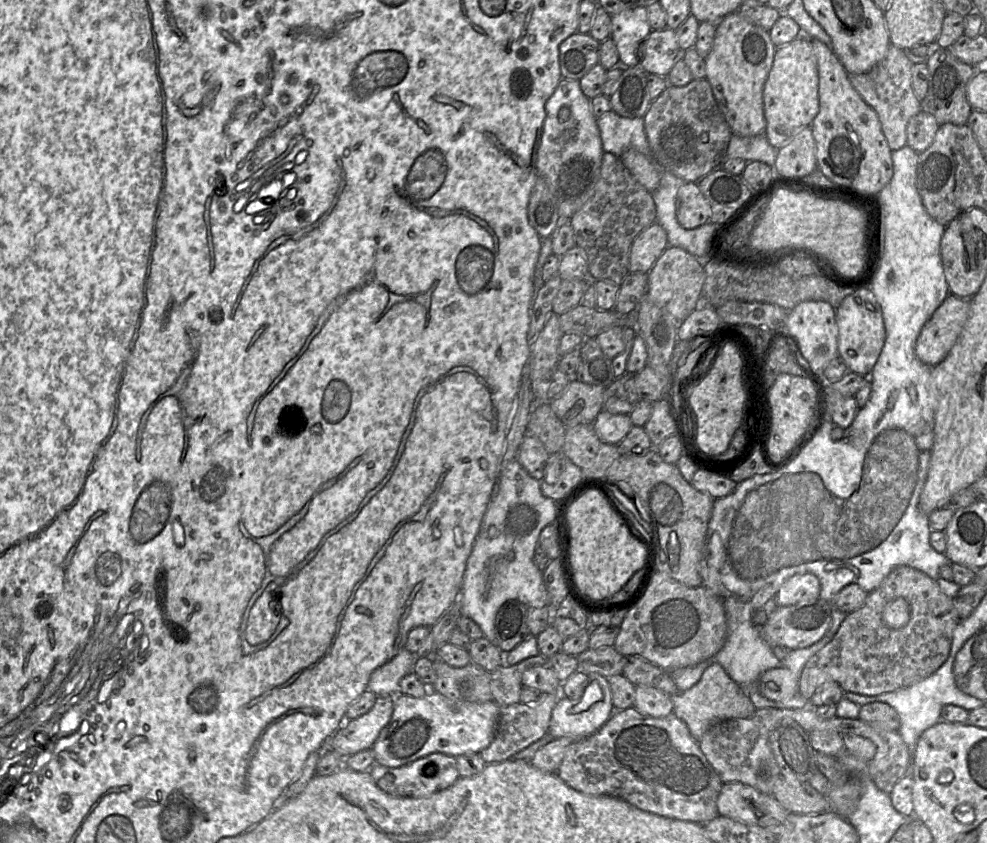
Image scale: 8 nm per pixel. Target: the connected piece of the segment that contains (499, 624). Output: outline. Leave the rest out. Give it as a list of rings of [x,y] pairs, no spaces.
[[[518,600],[506,601],[495,617],[494,644],[508,653],[531,635],[527,625],[528,606]]]

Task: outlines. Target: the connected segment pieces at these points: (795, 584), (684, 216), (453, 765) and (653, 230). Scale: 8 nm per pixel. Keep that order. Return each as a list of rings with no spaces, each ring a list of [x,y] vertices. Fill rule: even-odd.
[[[796,574],[786,580],[776,595],[770,600],[770,606],[762,608],[772,610],[777,606],[790,606],[801,601],[817,601],[820,595],[820,581],[814,574]]]
[[[685,182],[678,190],[676,216],[685,229],[695,229],[711,219],[712,209],[697,182]]]
[[[435,752],[410,764],[391,768],[374,763],[369,770],[376,785],[394,797],[423,798],[452,786],[460,777],[455,757]]]
[[[658,222],[648,226],[631,245],[630,273],[648,273],[668,246],[666,230]]]

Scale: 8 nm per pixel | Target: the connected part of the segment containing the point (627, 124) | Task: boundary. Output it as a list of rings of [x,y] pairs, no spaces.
[[[611,110],[597,118],[597,125],[604,152],[621,157],[624,151],[634,149],[652,157],[644,117],[622,117]]]

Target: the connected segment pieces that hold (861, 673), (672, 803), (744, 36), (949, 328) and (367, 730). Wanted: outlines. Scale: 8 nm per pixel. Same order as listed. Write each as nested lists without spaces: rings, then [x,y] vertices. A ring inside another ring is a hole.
[[[896,566],[876,589],[868,593],[864,605],[847,615],[833,639],[807,661],[799,678],[799,695],[809,701],[826,682],[837,683],[844,693],[866,696],[893,692],[917,683],[932,675],[947,660],[953,632],[959,622],[952,598],[941,591],[934,579],[910,566]],[[896,598],[904,598],[909,603],[910,620],[904,627],[892,629],[883,622],[883,611]]]
[[[634,706],[624,710],[615,710],[607,723],[599,730],[585,738],[576,740],[576,742],[569,746],[569,749],[567,750],[556,774],[569,787],[583,794],[592,796],[612,796],[622,799],[629,804],[649,813],[701,825],[715,819],[719,815],[717,810],[717,799],[724,784],[706,759],[705,755],[702,753],[699,746],[699,741],[695,740],[691,736],[686,724],[676,717],[674,713],[671,713],[663,718],[654,718],[640,713]]]
[[[738,11],[724,16],[716,26],[713,46],[705,59],[706,79],[733,134],[742,137],[765,134],[767,122],[764,115],[763,89],[771,70],[777,47],[771,41],[769,31],[746,19]]]
[[[951,293],[923,326],[915,344],[918,359],[934,367],[945,359],[970,315],[971,300]]]
[[[380,695],[366,714],[344,722],[327,744],[344,759],[375,743],[380,731],[389,723],[395,706],[396,695]]]

